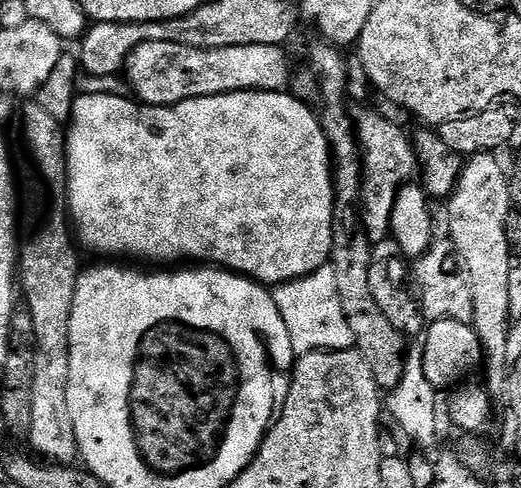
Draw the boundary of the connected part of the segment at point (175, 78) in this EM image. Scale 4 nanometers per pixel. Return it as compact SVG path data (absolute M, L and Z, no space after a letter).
M145 42L129 56L123 69L129 75L132 95L140 103L163 106L178 104L191 98L222 96L232 92L280 92L288 89L289 79L293 76L293 64L289 61L286 49L280 44L275 46L223 46L222 48L196 48L183 46L179 42Z

